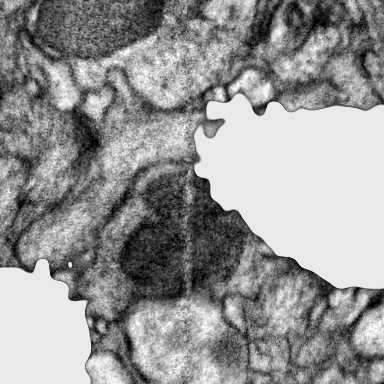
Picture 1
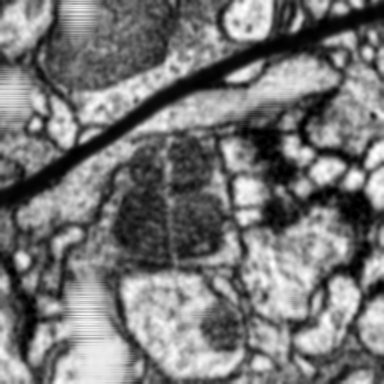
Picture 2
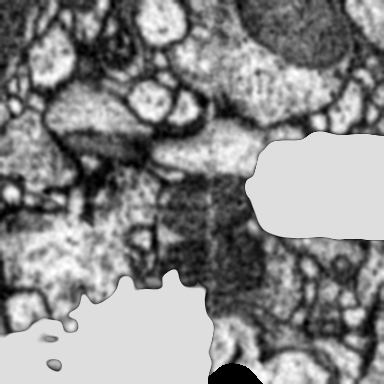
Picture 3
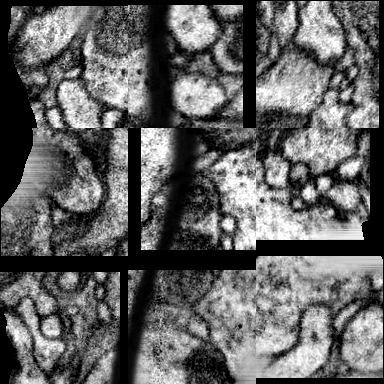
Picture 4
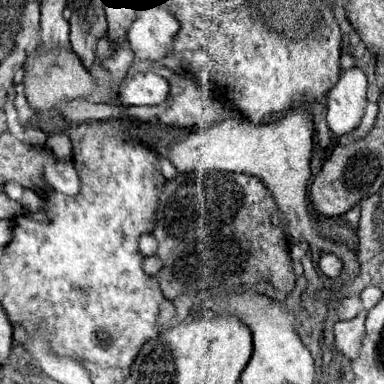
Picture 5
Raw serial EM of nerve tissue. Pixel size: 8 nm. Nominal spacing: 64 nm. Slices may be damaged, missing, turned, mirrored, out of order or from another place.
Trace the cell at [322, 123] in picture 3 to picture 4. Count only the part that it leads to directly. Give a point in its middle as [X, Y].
[112, 118]

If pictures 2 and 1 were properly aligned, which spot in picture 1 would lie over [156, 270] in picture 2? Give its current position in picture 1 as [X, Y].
[167, 303]

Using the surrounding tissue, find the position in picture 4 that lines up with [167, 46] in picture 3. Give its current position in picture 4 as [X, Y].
[187, 35]

